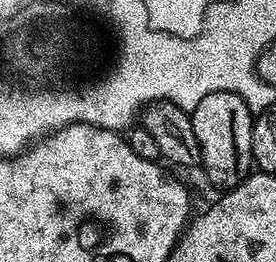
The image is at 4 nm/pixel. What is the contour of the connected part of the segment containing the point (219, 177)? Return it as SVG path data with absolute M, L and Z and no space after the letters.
M209 93L202 97L198 105L190 112L192 124L194 125L194 137L198 137L200 146L200 163L204 171L208 174L208 179L219 189L231 189L243 183L253 170L252 161L252 125L254 122L254 112L248 108L246 101L234 93Z

